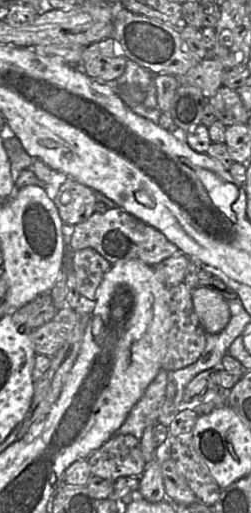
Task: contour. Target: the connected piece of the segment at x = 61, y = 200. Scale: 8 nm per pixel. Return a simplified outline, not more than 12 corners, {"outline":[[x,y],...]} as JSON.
{"outline":[[67,178],[54,199],[64,224],[95,212],[95,191]]}

